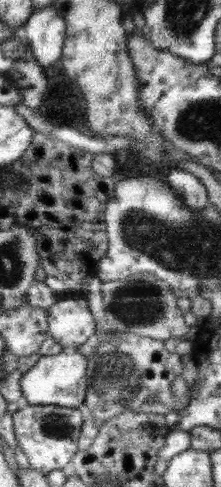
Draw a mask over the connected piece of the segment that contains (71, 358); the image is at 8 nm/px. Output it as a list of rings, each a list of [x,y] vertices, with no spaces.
[[[76,349],[41,357],[33,368],[21,378],[21,394],[30,405],[57,405],[77,408],[85,402],[88,384],[88,358]]]

